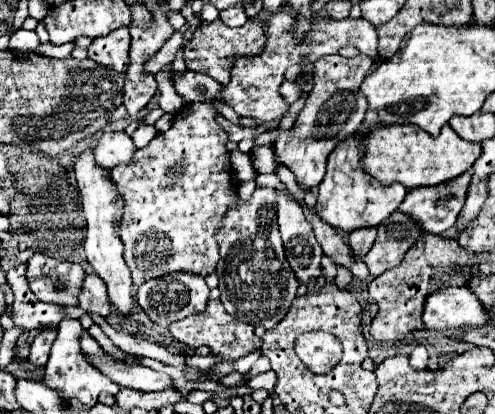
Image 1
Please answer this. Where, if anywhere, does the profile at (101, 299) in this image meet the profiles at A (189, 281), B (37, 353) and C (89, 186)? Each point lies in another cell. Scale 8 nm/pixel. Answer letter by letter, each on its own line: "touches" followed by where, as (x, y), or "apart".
A: apart
B: apart
C: touches (106, 289)

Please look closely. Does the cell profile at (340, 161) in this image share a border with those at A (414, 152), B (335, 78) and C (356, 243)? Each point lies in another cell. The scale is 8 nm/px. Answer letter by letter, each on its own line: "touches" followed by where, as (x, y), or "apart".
A: touches (379, 180)
B: touches (328, 156)
C: touches (360, 228)

